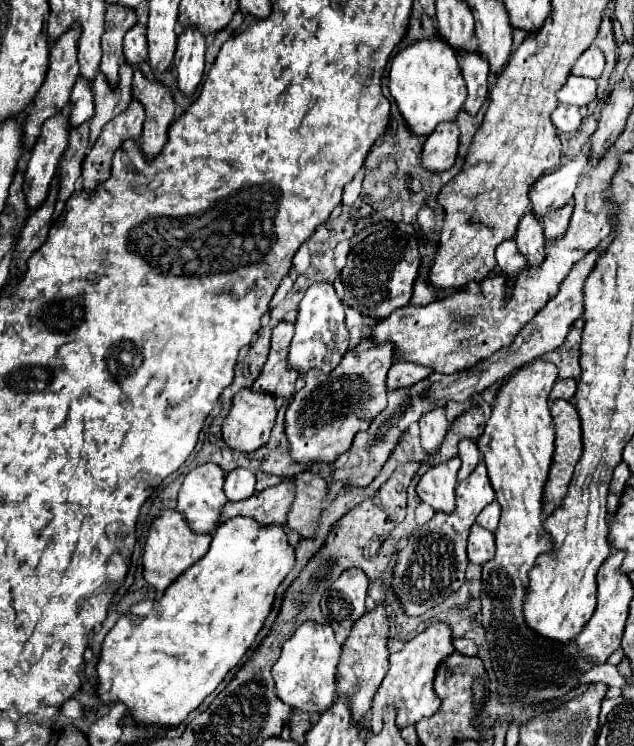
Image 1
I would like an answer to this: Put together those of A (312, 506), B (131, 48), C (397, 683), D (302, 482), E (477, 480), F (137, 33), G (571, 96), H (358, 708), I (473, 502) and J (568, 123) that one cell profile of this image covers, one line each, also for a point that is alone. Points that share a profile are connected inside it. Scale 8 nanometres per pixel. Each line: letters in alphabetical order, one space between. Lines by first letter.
A D
B F
C
E I
G
H
J

